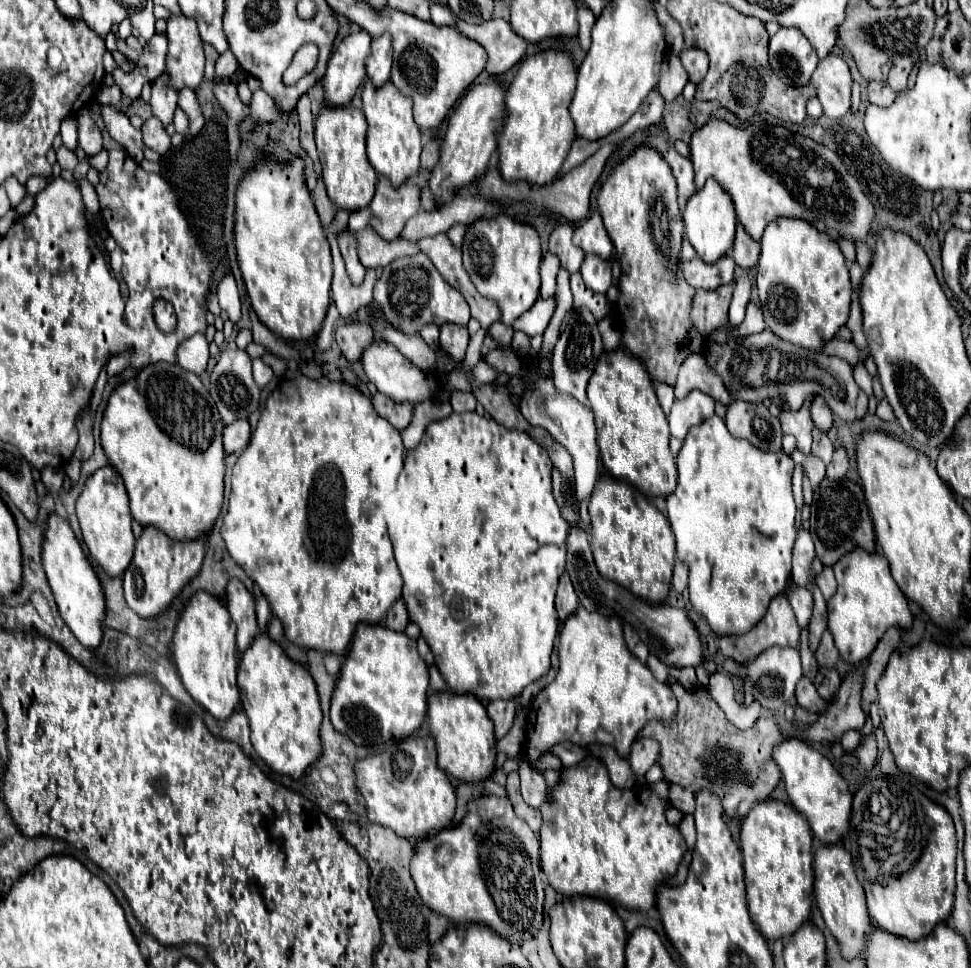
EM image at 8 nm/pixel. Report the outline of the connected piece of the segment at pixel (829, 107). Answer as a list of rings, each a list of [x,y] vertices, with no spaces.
[[[827,55],[819,61],[811,85],[821,101],[823,115],[829,119],[839,119],[851,109],[851,73],[847,63],[837,55]]]

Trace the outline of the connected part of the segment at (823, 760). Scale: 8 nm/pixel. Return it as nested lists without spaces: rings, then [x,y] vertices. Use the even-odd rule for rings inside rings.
[[[797,737],[783,739],[773,749],[773,761],[783,773],[783,781],[785,781],[791,805],[795,807],[795,811],[799,811],[807,819],[813,835],[821,843],[829,843],[829,845],[839,841],[849,827],[853,795],[847,789],[847,781],[835,771],[831,761]]]

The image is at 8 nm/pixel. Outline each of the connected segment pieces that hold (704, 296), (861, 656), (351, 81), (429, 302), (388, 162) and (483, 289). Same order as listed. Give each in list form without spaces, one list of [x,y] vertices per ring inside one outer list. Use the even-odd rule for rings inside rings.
[[[733,283],[713,291],[697,291],[691,309],[693,327],[707,339],[715,329],[723,327],[729,319],[729,305],[733,299]]]
[[[855,549],[833,565],[837,577],[837,593],[827,601],[829,611],[829,631],[835,637],[835,645],[843,661],[853,665],[865,661],[875,649],[877,641],[885,635],[889,627],[911,627],[913,615],[909,611],[909,601],[905,593],[897,587],[889,563],[879,553],[869,553]]]
[[[359,29],[347,35],[335,49],[323,75],[325,101],[331,105],[347,105],[357,87],[365,81],[365,63],[371,53],[373,37]]]
[[[425,253],[397,259],[383,269],[375,285],[375,303],[379,305],[379,309],[383,309],[385,317],[399,331],[419,331],[423,323],[467,325],[471,319],[469,303],[465,301],[461,291],[451,287],[439,275],[439,271]]]
[[[371,79],[363,85],[363,111],[369,123],[367,157],[379,175],[391,179],[395,187],[405,183],[419,171],[419,157],[423,151],[423,133],[413,119],[413,103],[391,81],[375,87]]]
[[[499,213],[495,217],[483,217],[467,225],[463,239],[463,265],[477,287],[477,291],[495,301],[501,311],[501,323],[513,325],[513,321],[529,311],[539,297],[539,265],[541,265],[541,239],[539,233],[521,223],[507,213]]]

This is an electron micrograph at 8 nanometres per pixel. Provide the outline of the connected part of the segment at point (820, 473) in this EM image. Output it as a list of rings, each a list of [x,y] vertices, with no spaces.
[[[797,450],[791,455],[795,463],[803,465],[805,475],[809,475],[811,485],[819,487],[819,483],[825,479],[825,463],[821,463],[821,459],[815,457],[812,453],[805,455],[803,452]]]

